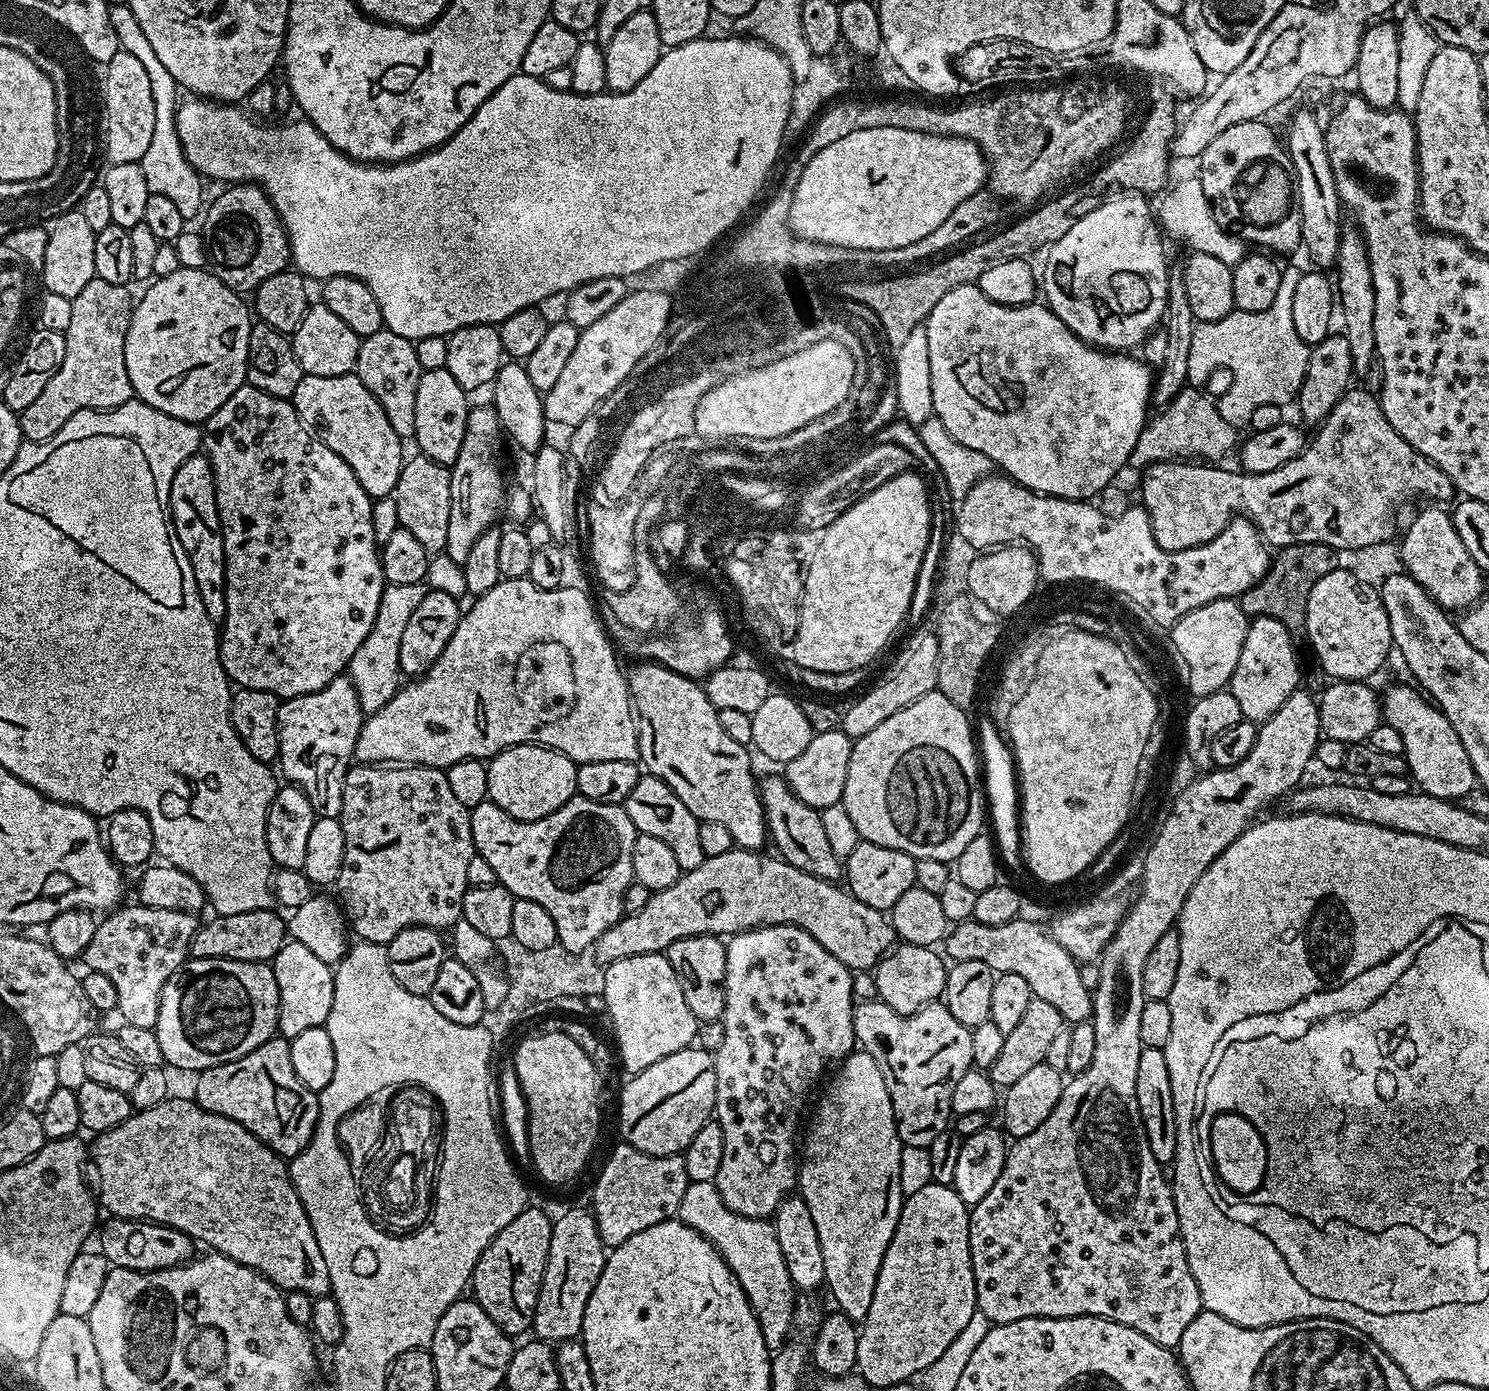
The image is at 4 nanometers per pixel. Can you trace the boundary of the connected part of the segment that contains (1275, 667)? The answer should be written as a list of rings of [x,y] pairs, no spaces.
[[[1257,616],[1248,625],[1246,642],[1242,642],[1242,654],[1238,654],[1238,666],[1234,670],[1230,681],[1230,690],[1234,698],[1238,698],[1241,717],[1253,722],[1263,722],[1272,717],[1273,714],[1290,698],[1290,694],[1301,687],[1300,664],[1296,661],[1296,648],[1292,645],[1293,633],[1269,616]]]

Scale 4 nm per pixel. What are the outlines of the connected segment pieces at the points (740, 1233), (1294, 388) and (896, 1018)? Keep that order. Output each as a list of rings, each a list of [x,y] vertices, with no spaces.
[[[713,1182],[689,1183],[686,1194],[682,1194],[678,1218],[686,1226],[698,1230],[698,1234],[705,1236],[720,1251],[720,1257],[728,1263],[729,1270],[735,1274],[736,1281],[756,1312],[764,1345],[770,1350],[781,1348],[793,1331],[794,1289],[790,1274],[786,1274],[786,1261],[782,1259],[778,1234],[771,1219],[759,1220],[734,1214],[734,1210],[722,1202]]]
[[[1285,267],[1280,273],[1278,295],[1270,310],[1241,312],[1233,310],[1226,318],[1214,322],[1197,323],[1191,339],[1187,383],[1202,386],[1216,368],[1229,368],[1234,374],[1234,386],[1216,401],[1222,418],[1237,430],[1251,425],[1258,406],[1279,404],[1287,406],[1300,394],[1306,374],[1310,346],[1298,338],[1294,330],[1293,299],[1301,269]]]
[[[879,998],[864,1000],[852,1009],[854,1018],[854,1034],[857,1045],[878,1062],[878,1070],[882,1070],[882,1078],[886,1078],[886,1090],[890,1090],[890,1102],[894,1106],[894,1118],[898,1138],[903,1146],[918,1146],[928,1148],[938,1134],[949,1131],[953,1119],[952,1095],[954,1086],[973,1067],[970,1054],[970,1038],[972,1029],[962,1026],[954,1014],[942,1002],[928,1004],[909,1016],[890,1010]]]

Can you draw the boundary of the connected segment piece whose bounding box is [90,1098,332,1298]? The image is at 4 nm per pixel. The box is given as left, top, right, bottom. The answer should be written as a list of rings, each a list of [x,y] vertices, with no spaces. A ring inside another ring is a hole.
[[[169,1098],[158,1106],[150,1106],[150,1110],[133,1111],[132,1116],[126,1118],[126,1122],[122,1122],[122,1126],[114,1126],[114,1130],[101,1132],[93,1140],[96,1141],[90,1144],[90,1164],[96,1167],[96,1180],[100,1183],[98,1204],[103,1211],[104,1208],[108,1211],[109,1217],[118,1220],[149,1220],[155,1224],[170,1226],[184,1236],[189,1236],[194,1242],[199,1242],[201,1245],[204,1243],[205,1249],[221,1252],[223,1256],[242,1266],[255,1268],[285,1293],[305,1292],[313,1298],[327,1296],[331,1293],[330,1270],[326,1270],[326,1258],[322,1258],[322,1249],[318,1246],[318,1238],[314,1238],[314,1226],[310,1226],[310,1218],[298,1198],[296,1187],[292,1184],[289,1165],[276,1153],[270,1151],[257,1136],[250,1134],[250,1130],[246,1130],[246,1126],[242,1126],[222,1114],[205,1112],[195,1099],[175,1100],[175,1098]]]

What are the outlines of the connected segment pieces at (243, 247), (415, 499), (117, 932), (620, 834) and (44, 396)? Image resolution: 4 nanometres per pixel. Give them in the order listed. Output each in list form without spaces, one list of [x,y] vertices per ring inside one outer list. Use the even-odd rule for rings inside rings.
[[[236,182],[225,188],[228,189],[221,196],[213,200],[211,197],[202,216],[203,243],[207,259],[212,262],[210,271],[236,292],[252,294],[266,278],[289,267],[288,236],[284,233],[284,223],[259,184]]]
[[[423,454],[409,455],[404,461],[402,474],[398,474],[398,486],[394,493],[398,506],[398,522],[401,528],[410,530],[418,542],[430,554],[443,553],[446,546],[446,529],[450,526],[450,478],[451,471],[445,465],[434,462]]]
[[[139,902],[131,903],[111,909],[97,923],[94,938],[84,951],[82,964],[87,971],[106,974],[106,978],[110,978],[118,993],[116,1012],[123,1023],[155,1028],[160,991],[189,959],[198,920],[191,912],[154,910]]]
[[[575,795],[561,808],[537,820],[515,820],[510,814],[491,802],[483,802],[471,809],[473,849],[490,862],[497,881],[506,886],[518,900],[538,902],[546,906],[554,918],[556,939],[568,951],[582,952],[591,949],[600,935],[614,926],[624,915],[626,886],[632,884],[632,859],[637,838],[634,822],[619,804],[594,802]]]
[[[95,279],[86,282],[85,288],[72,297],[70,326],[63,332],[66,354],[62,366],[46,382],[38,399],[18,414],[20,434],[25,441],[41,444],[54,438],[82,410],[117,408],[133,399],[130,374],[126,374],[126,334],[134,307],[134,296],[128,290],[128,284]]]

